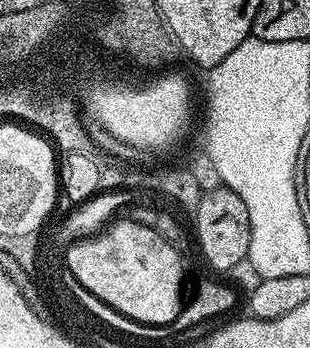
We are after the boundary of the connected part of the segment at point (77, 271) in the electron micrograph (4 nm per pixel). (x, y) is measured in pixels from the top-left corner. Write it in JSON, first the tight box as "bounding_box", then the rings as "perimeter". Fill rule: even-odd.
{"bounding_box":[64,219,184,324],"perimeter":[[[129,219],[115,220],[94,236],[75,240],[64,265],[96,298],[140,324],[171,324],[184,306],[182,257],[156,231]]]}

